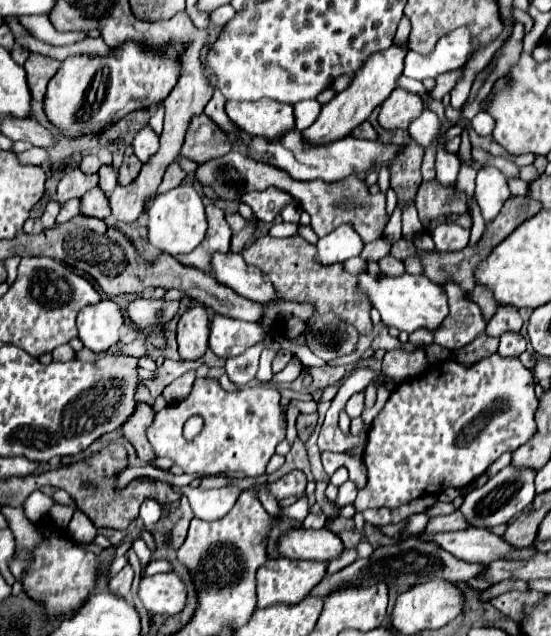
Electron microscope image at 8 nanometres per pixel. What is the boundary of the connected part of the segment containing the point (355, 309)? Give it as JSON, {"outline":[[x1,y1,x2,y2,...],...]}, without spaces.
{"outline":[[270,234,258,236,248,248,242,252,244,262,250,266,260,268,274,284,276,292,282,294,284,300,292,302,312,302,316,304,316,314,322,312,336,312,344,322,354,324,360,334,368,334,372,330,370,320,370,300,356,288,356,276,348,274,344,270,344,264,332,264,332,266,318,266,314,260,316,248,308,244,302,236,292,238,274,238]]}

